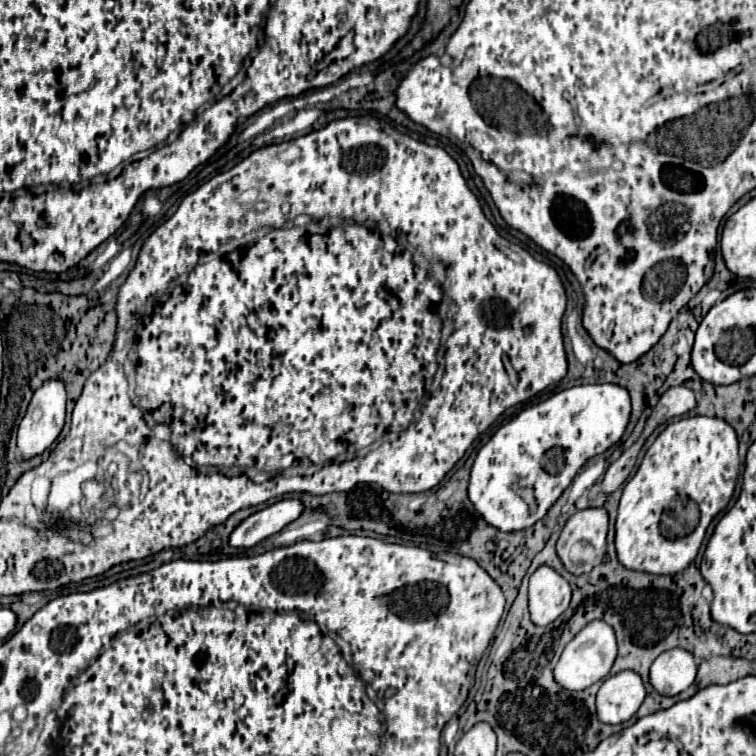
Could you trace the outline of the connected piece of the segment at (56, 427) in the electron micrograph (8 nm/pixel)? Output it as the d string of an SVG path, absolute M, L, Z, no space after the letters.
M48 379L34 391L26 415L18 427L18 449L22 451L24 459L40 455L56 441L56 437L64 427L64 415L66 415L66 387L60 379Z

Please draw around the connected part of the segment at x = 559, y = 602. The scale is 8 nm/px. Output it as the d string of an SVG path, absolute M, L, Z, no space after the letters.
M540 565L530 577L530 617L544 627L570 605L570 583L548 565Z

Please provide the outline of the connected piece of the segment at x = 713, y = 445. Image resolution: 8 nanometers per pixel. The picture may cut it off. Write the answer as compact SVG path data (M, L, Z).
M694 415L666 425L622 491L616 519L618 561L628 569L654 575L686 569L698 555L708 525L728 505L739 469L738 437L724 419Z

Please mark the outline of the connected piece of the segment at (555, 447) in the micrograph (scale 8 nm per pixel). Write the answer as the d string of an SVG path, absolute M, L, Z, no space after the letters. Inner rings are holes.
M612 383L578 385L526 407L478 451L468 485L470 501L500 531L532 527L556 503L578 469L622 437L628 419L628 391Z

